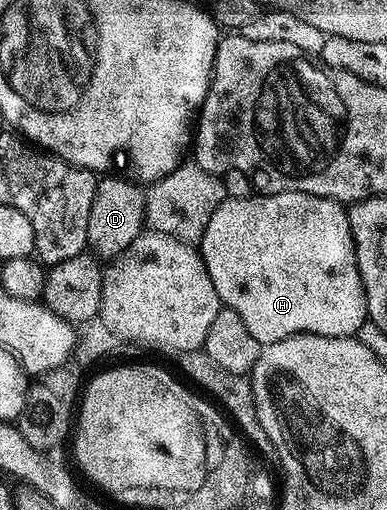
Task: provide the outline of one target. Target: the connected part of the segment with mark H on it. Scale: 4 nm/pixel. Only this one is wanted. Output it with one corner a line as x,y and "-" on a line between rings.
287,191
277,195
253,193
249,199
225,198
224,203
218,205
218,209
214,209
214,217
210,217
210,225
206,225
206,233
200,238
198,244
198,254
204,258
206,273
210,273
210,281
214,281
214,289
218,289
221,304
234,309
234,313
238,313
238,317
242,317
246,329
250,329
254,341
258,341
262,345
282,341
291,335
309,334
322,337
342,337
343,339
356,337
359,336
362,325
369,322
366,293
362,285
360,270
356,264
356,246
352,241
348,212
345,204
338,203
334,199
318,197
301,191

